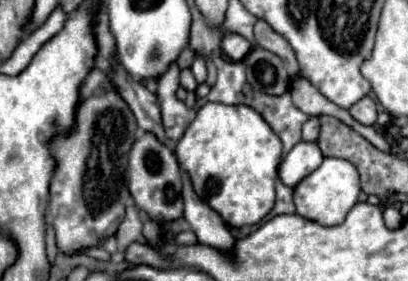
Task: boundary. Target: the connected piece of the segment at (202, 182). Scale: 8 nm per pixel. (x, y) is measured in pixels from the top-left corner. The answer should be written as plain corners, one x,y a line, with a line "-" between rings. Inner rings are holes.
207,102
177,142
175,156
181,168
189,172
197,196
219,212
229,226
253,226
271,212
283,142
253,108

